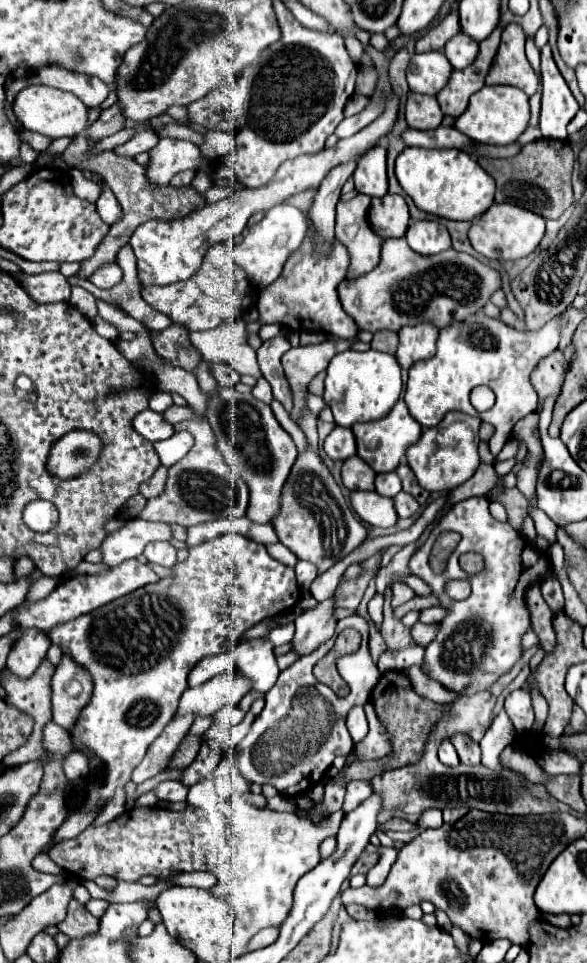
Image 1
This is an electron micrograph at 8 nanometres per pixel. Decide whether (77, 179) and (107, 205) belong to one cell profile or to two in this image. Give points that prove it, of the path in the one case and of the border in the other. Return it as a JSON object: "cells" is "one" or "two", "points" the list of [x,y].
{"cells":"two","points":[[95,203],[99,199],[101,193],[100,186],[96,183]]}

